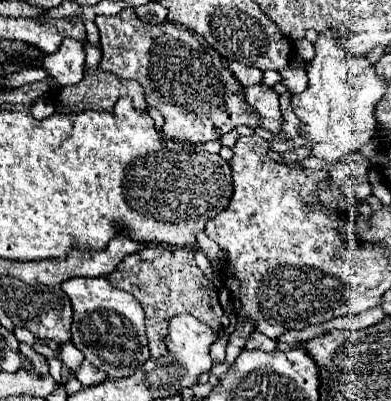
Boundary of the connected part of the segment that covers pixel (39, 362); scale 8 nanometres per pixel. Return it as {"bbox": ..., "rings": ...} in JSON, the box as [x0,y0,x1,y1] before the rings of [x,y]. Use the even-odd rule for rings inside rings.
{"bbox":[20,344,48,374],"rings":[[[20,344],[20,352],[22,356],[26,356],[32,364],[32,368],[38,372],[38,374],[48,374],[48,362],[42,354],[36,354],[28,344]]]}

